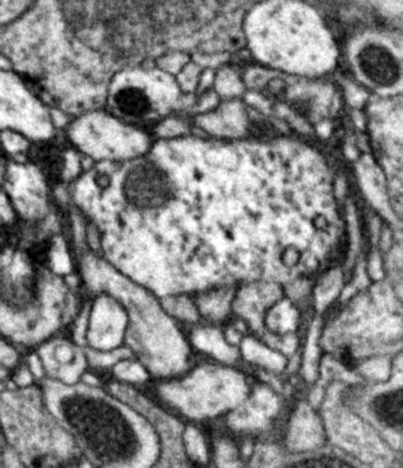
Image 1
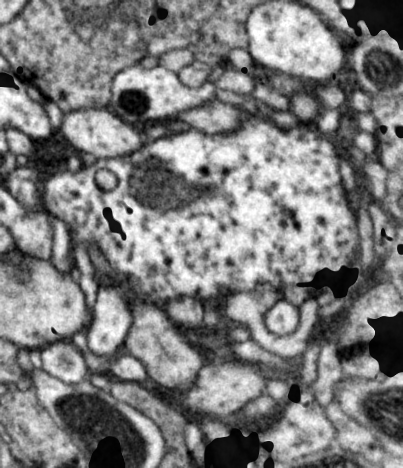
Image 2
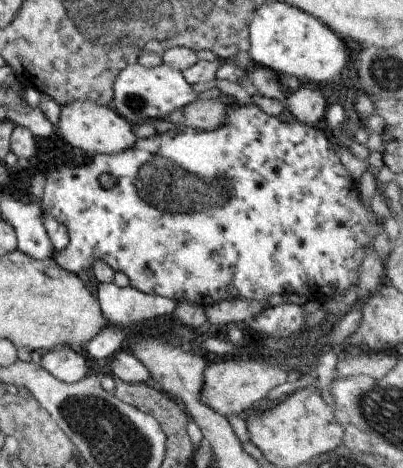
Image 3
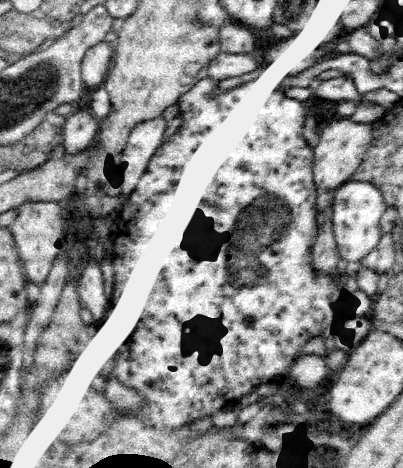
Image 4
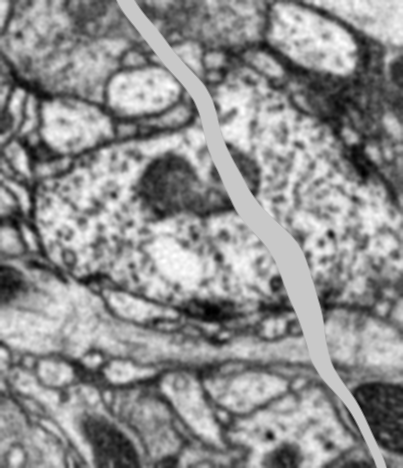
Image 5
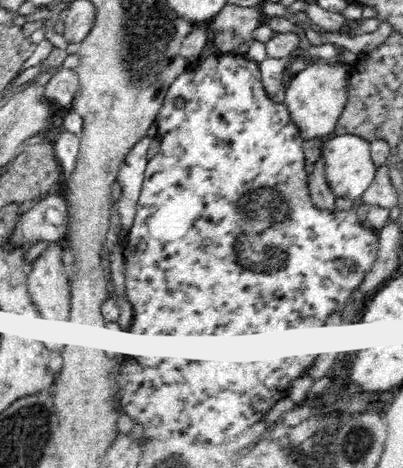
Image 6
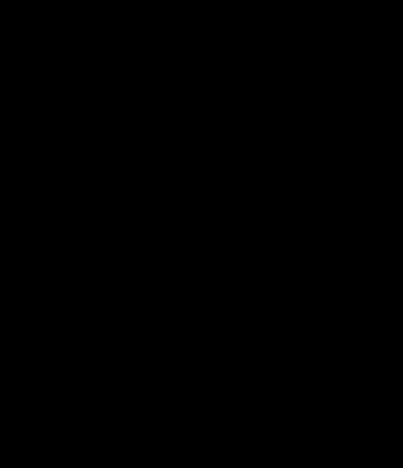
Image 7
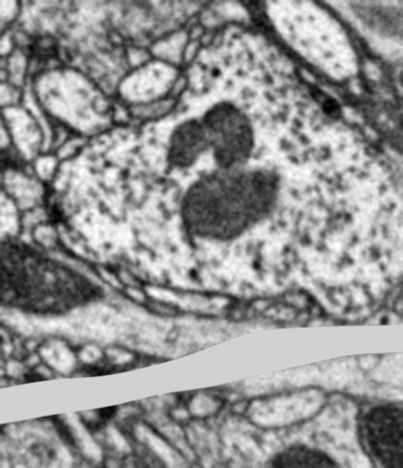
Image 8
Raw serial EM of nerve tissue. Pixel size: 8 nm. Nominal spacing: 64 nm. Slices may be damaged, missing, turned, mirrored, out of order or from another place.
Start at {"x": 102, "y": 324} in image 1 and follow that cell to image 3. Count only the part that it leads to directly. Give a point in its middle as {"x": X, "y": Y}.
{"x": 125, "y": 307}

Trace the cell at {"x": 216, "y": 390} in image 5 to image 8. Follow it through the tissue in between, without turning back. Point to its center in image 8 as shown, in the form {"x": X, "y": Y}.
{"x": 289, "y": 409}

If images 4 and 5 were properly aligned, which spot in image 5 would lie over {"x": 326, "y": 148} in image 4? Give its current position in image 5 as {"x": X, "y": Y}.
{"x": 76, "y": 143}

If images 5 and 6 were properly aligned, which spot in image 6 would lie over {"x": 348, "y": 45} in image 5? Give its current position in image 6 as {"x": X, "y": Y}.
{"x": 388, "y": 377}

